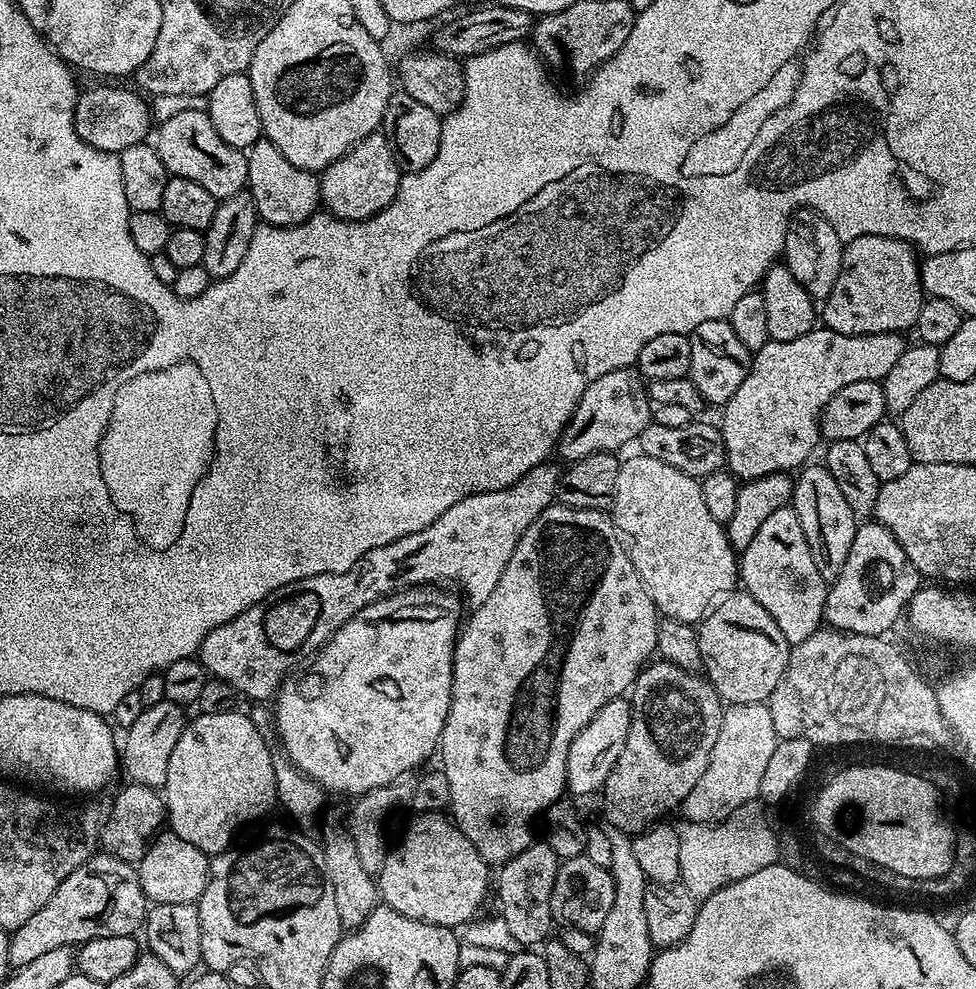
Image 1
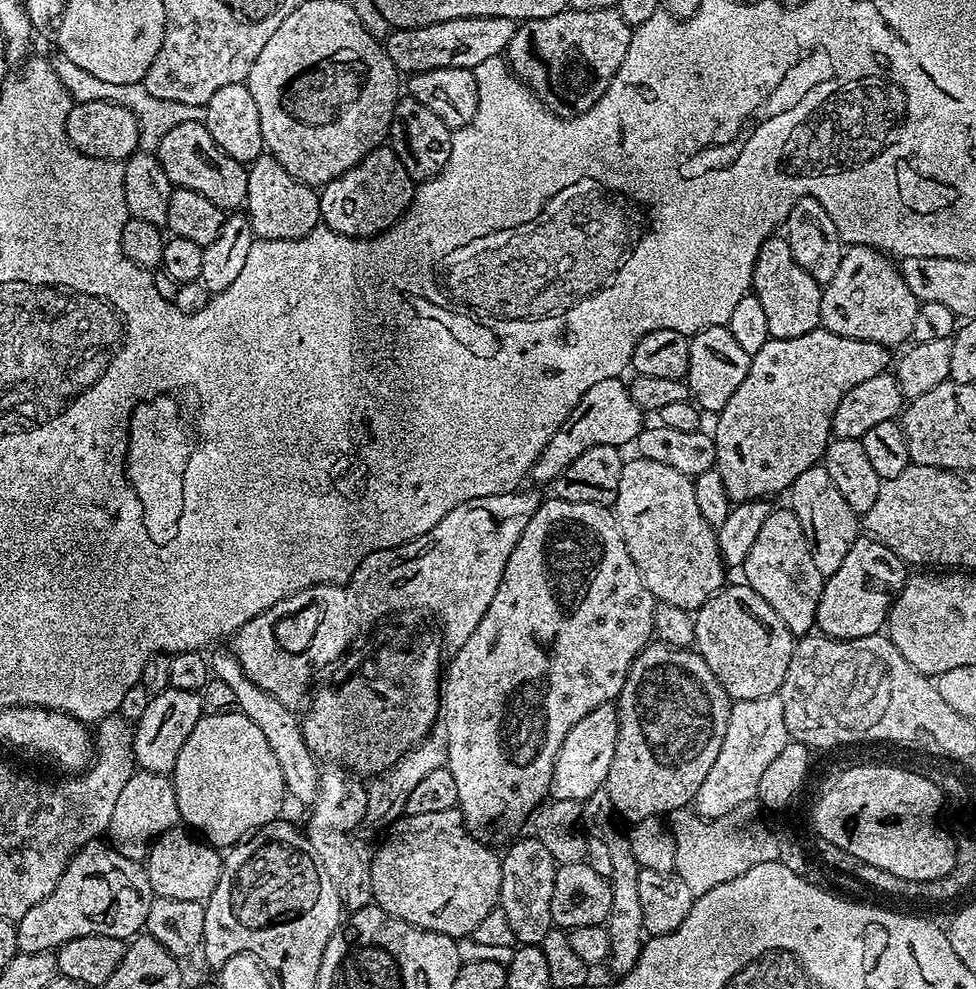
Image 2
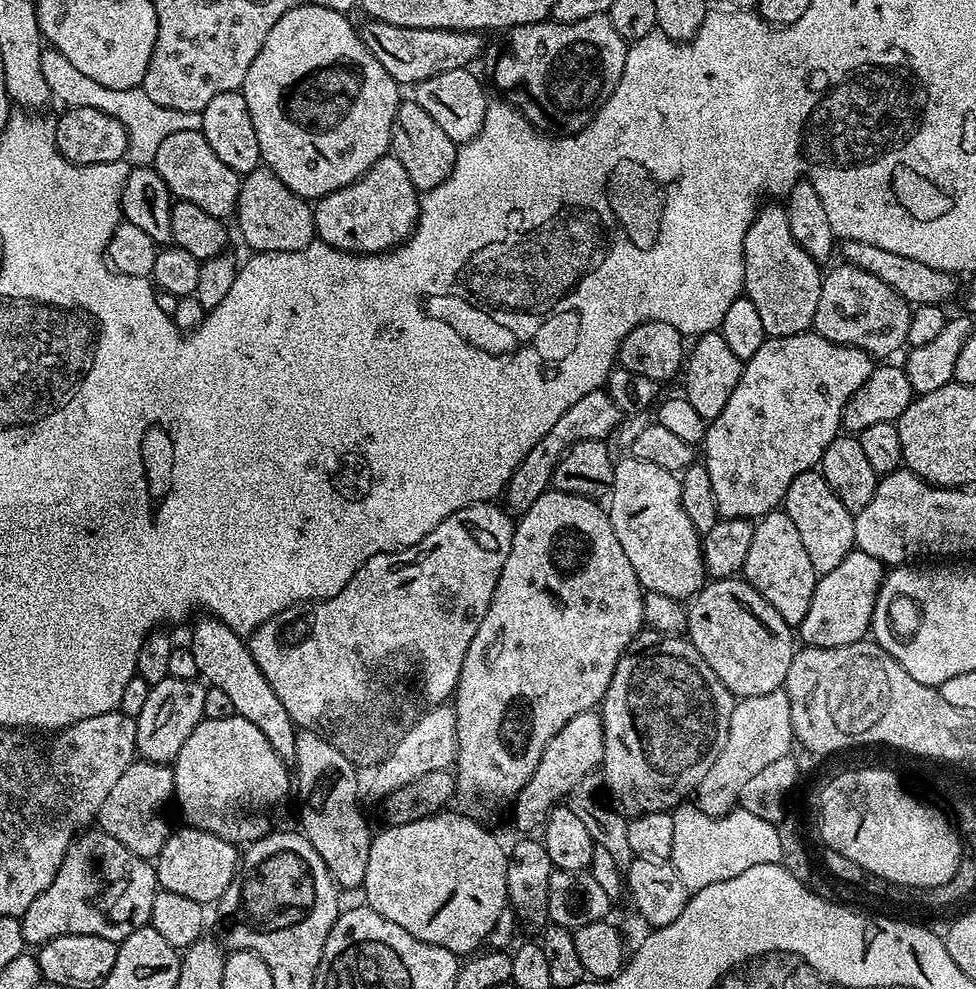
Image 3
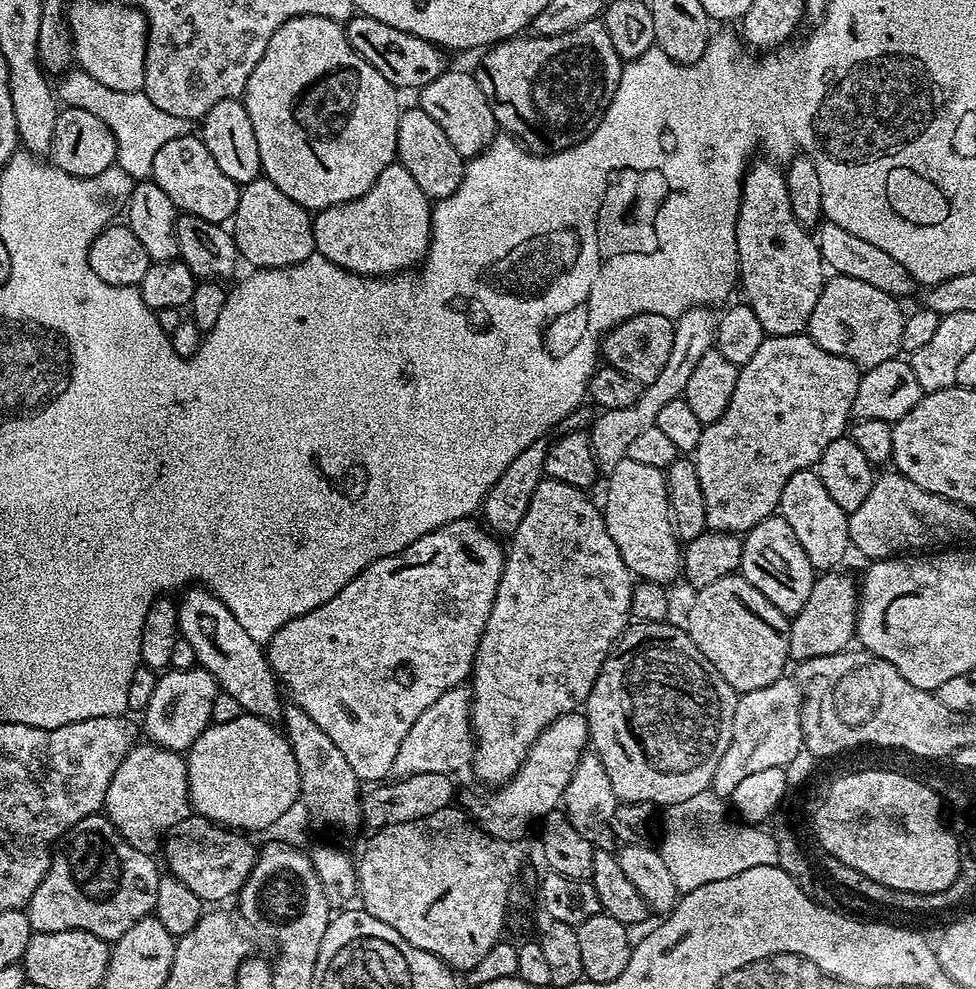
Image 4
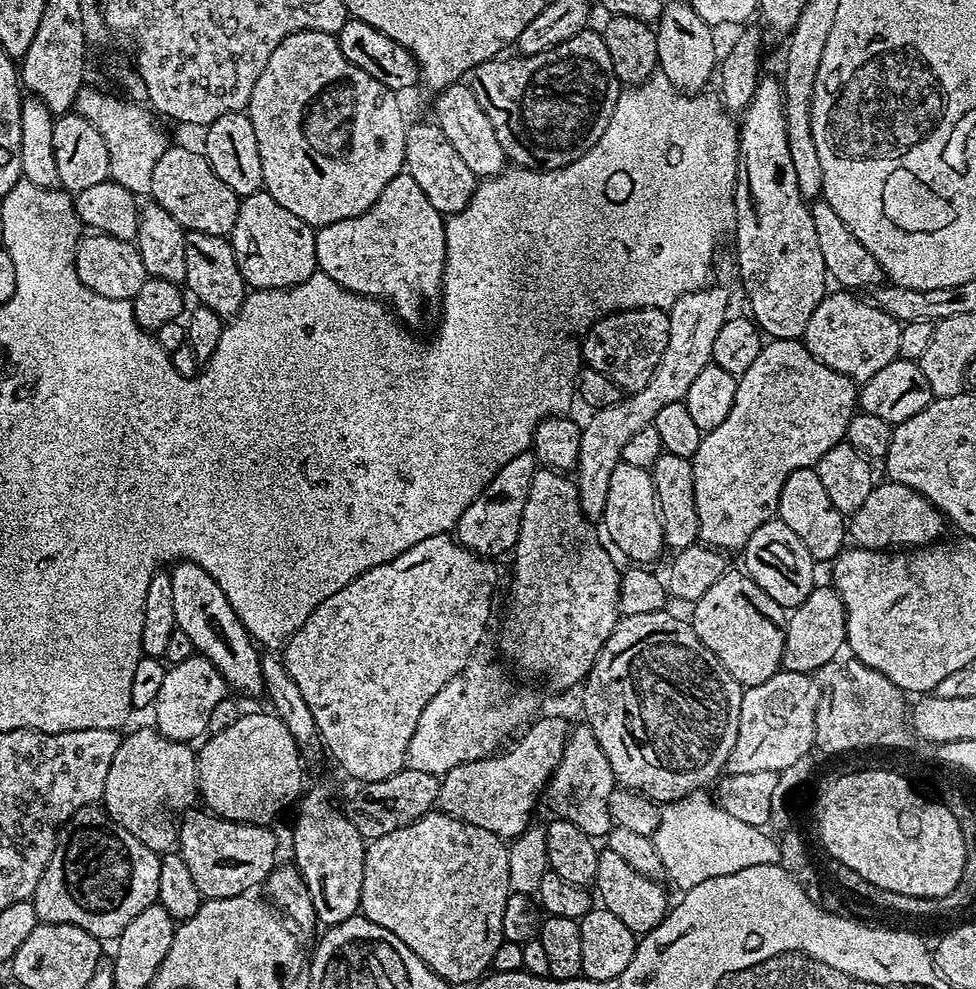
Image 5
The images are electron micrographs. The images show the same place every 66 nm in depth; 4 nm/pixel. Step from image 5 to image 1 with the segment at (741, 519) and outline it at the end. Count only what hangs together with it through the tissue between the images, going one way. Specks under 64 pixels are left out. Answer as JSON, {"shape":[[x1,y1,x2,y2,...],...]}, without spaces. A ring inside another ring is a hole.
{"shape":[[817,326,812,331,794,338,790,342,769,340,752,357,752,365,742,386,728,403,723,405,724,417,718,420,718,427,724,439,724,458,727,471,740,482,763,480,766,476,779,476,791,473,813,459,812,451,816,443,821,443,820,415,824,407,850,382,867,380,883,381,894,362,902,358,906,347,905,337,899,332,874,334,873,336,847,336,834,330]]}

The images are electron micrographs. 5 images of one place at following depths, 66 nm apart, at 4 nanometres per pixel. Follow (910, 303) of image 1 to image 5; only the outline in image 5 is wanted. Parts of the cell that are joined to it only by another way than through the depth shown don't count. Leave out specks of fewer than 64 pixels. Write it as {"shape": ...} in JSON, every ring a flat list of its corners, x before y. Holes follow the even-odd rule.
{"shape":[[852,290,829,291,818,302,818,310,810,314,802,343,808,347,808,353,818,362,846,374,846,378,863,382,874,378,882,366,890,366,900,354,898,338,901,321,895,320,886,310,882,310,871,299,863,300,863,295]]}

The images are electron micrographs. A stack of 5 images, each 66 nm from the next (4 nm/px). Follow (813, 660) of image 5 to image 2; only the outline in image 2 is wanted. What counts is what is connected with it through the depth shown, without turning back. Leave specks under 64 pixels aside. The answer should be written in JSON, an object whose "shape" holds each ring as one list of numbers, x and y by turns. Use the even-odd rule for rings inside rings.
{"shape":[[867,534,857,536,854,546,850,546,850,551,846,553,842,566,838,566,838,570,834,570,834,574,825,579,816,611,816,628,831,640,853,640,877,635,885,627,892,602,904,588,909,576,909,569,898,558,898,554,894,554,894,550]]}

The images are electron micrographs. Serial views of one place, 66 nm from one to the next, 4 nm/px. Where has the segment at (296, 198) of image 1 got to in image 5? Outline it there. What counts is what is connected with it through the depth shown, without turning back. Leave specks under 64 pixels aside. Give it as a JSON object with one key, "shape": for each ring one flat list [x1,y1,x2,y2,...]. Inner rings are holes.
{"shape":[[263,190,243,197,230,233,234,258,249,289,292,288,318,269,316,234,312,225,290,214]]}

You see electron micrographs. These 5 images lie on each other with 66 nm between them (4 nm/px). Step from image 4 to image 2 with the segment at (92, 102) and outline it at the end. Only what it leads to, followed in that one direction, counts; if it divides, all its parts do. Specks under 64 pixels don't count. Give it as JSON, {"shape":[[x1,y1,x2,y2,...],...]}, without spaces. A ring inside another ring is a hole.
{"shape":[[56,52,52,56,49,57,49,64,75,103,82,101,113,101,118,105,126,106,133,112,139,123,139,149,141,151,154,152,159,142,161,142,163,135,169,130,174,130,174,127,178,126,179,123,188,121,204,122,206,118,206,110,202,104,189,106,184,102,155,98,154,95,146,90,143,81,138,83,103,82,100,78,95,77,94,74,87,73,86,70,82,69,82,66,75,65,65,55]]}

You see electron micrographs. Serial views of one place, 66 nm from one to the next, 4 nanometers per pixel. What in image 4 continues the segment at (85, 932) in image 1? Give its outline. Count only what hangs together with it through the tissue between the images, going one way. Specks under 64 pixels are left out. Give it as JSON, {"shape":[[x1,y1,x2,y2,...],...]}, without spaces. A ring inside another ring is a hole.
{"shape":[[97,814,82,818,82,822,69,828,68,835,55,849,46,878,42,878,38,890,34,890,26,906,32,931,82,930,109,942,122,938,122,934,126,934,126,930,130,930,134,922,144,916,153,915,162,872,161,869,156,869,152,860,155,859,149,853,138,850,130,846,130,842,123,840,107,816]]}

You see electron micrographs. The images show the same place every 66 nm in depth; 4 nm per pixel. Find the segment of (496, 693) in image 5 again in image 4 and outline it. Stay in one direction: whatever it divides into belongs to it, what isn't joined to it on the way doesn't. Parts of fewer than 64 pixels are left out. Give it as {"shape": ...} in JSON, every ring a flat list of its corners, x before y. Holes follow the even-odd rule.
{"shape":[[467,687,451,688,434,702,410,726,402,746,398,746,398,758,394,758,393,777,414,774,456,774,459,768,467,769,472,763,474,737,472,735,472,697]]}

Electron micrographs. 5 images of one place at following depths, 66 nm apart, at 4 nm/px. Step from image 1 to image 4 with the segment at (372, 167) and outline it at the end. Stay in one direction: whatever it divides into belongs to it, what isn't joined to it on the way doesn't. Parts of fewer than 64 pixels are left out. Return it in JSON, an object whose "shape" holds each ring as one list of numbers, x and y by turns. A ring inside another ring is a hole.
{"shape":[[394,162,386,166,382,174,378,174,374,186,370,186,366,194,338,206,324,208,312,216,316,252,346,271,356,272,360,276,391,276,415,269,428,255,428,241,432,238,432,209,428,196,422,186,414,182,410,170,406,170,399,162]]}

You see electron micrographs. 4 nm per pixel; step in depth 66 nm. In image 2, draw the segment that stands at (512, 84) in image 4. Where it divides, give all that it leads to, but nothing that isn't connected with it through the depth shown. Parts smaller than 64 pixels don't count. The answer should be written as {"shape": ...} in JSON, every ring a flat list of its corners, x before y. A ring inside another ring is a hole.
{"shape":[[569,7,563,12,550,18,523,21,517,27,514,38,508,44,506,59,513,72,536,93,537,96,547,97,547,92,553,92,560,99,560,104,572,114,590,110,608,92,608,83,622,66,626,54,630,50,632,28,622,14,615,8,606,10,578,10]]}

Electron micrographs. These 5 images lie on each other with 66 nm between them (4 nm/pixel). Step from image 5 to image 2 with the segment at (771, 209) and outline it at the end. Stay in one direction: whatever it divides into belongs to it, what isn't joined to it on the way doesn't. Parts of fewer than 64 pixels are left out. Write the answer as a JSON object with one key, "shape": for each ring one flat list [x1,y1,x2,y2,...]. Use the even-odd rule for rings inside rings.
{"shape":[[769,238,758,250,752,275,751,291,762,302,766,313,766,326,771,339,802,338,810,330,820,327,820,294,822,286,798,262,790,250,787,239]]}

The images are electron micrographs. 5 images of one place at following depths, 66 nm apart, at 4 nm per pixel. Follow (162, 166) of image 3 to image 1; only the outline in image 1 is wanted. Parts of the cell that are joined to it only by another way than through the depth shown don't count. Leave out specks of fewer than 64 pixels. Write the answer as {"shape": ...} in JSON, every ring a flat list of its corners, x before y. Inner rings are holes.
{"shape":[[181,111,174,118,160,122,154,132,154,147,169,176,190,178,190,182,198,182,198,186,214,194,218,202,245,191,248,157,241,149,230,146,230,142,222,142,207,111]]}

